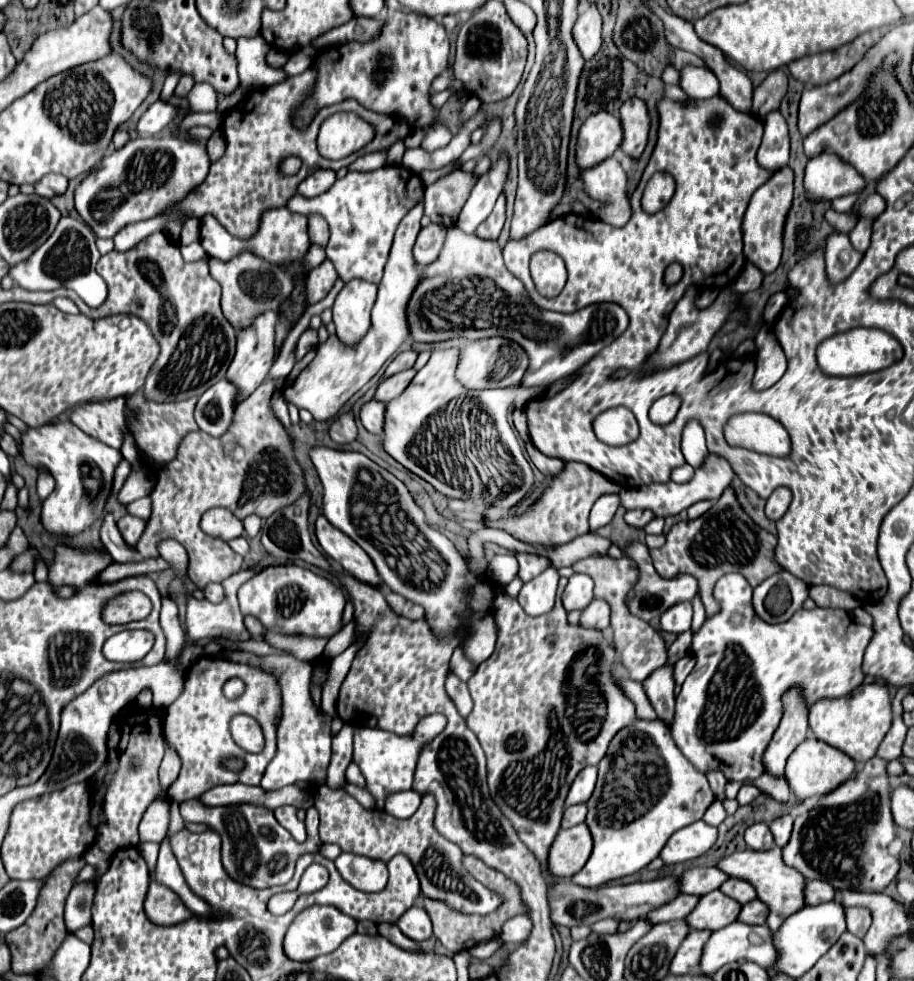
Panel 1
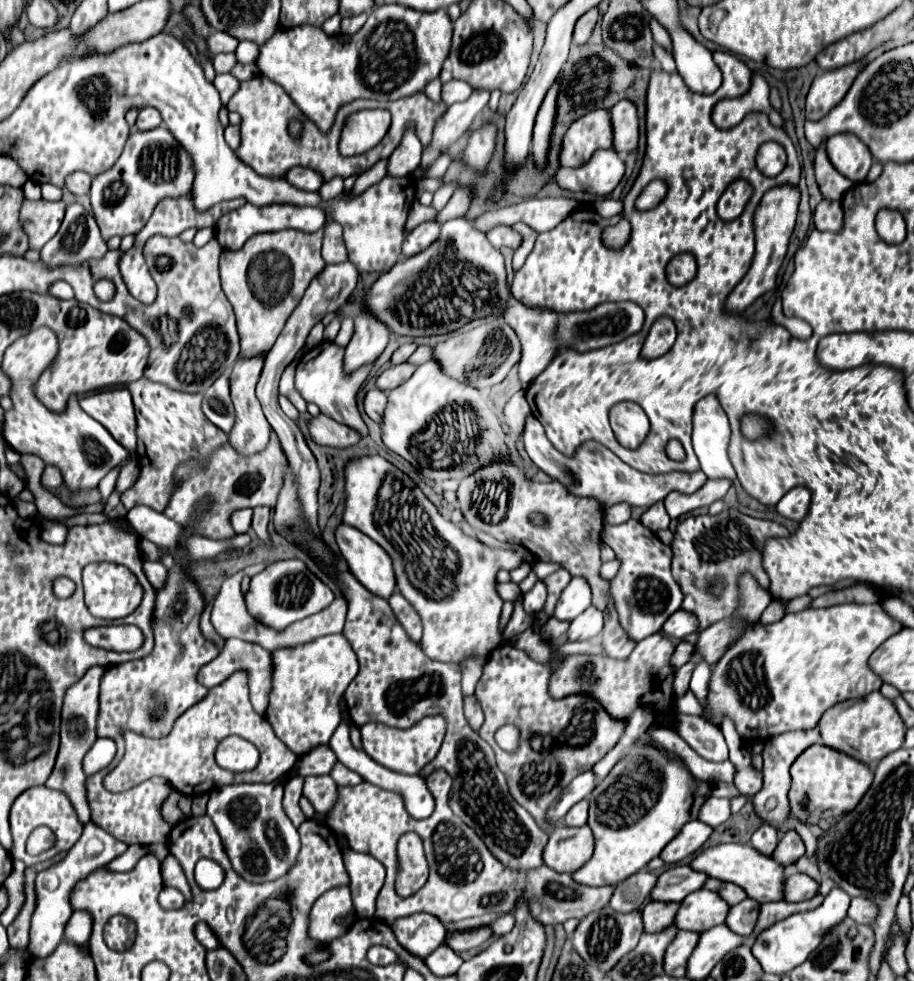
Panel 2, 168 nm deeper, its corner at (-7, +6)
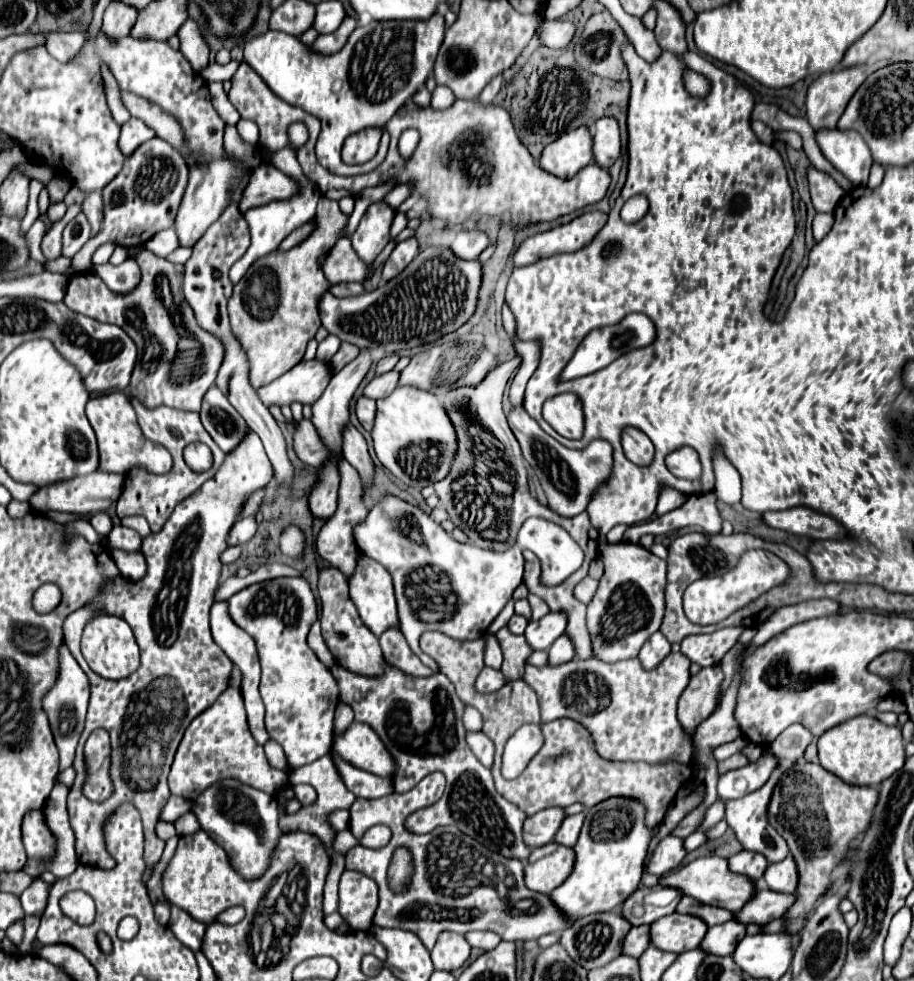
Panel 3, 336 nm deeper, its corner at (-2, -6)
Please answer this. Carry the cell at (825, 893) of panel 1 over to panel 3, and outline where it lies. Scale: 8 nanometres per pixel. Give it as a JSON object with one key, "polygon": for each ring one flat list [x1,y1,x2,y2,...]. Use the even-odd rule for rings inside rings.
{"polygon":[[763,887,753,893,753,897,743,905,741,911,733,913,733,919,743,925,749,925,749,923,767,925,769,921,783,917,793,901,795,901,795,895,785,895,785,893,779,895]]}

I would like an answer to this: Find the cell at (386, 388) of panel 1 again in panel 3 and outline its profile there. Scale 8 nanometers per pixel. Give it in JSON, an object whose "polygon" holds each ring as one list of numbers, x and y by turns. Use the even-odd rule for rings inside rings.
{"polygon":[[389,371,385,375,377,375,375,379,371,379,367,383,363,395,369,397,369,399,383,399,397,387,397,381,399,381,399,373,397,371]]}

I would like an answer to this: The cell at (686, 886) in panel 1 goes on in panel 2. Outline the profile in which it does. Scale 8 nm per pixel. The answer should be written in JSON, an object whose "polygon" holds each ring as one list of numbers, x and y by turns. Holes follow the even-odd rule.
{"polygon":[[676,865,666,869,660,877,656,887,652,889,652,899,656,901,684,901,688,893,694,893,704,887,708,879,706,873,690,869,690,865]]}

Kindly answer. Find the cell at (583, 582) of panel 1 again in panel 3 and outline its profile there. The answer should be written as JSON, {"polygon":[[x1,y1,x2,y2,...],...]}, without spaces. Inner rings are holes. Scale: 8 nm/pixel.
{"polygon":[[547,613,541,621,531,621,525,629,527,645,533,651,547,651,551,643,563,635,565,621,567,617,563,617,563,613]]}

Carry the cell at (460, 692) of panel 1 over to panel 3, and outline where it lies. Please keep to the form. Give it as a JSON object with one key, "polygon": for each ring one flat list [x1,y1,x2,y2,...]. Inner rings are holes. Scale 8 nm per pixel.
{"polygon":[[467,733,467,743,469,743,471,751,475,753,475,757,477,757,487,769,491,769,491,765,493,765,493,755,495,755,495,745,489,741,489,737,485,737,483,733]]}

